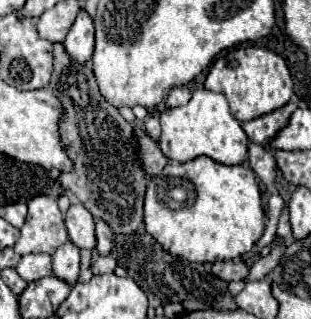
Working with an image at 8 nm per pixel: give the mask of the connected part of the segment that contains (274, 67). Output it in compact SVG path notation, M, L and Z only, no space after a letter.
M258 46L236 48L224 56L218 56L206 76L204 86L212 92L222 92L228 98L230 112L238 122L248 122L274 112L282 108L294 94L294 82L286 62L276 52Z

